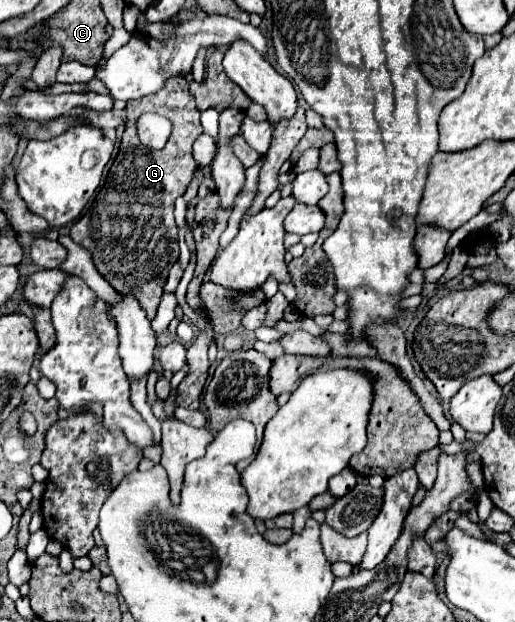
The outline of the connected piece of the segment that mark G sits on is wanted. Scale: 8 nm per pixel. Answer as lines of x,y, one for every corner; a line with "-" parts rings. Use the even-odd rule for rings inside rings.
171,78
161,92
143,96
139,100
127,100
127,126
119,146
119,154
113,160
107,182
95,196
91,208
87,208
77,222
73,222
69,236
73,242
87,248
93,256
97,272
121,294
133,294
143,304
147,318
155,316
163,286
167,282
171,266
179,258
179,228
175,224
175,200
185,194
191,184
191,174
199,168
191,146
203,134
199,122
199,110
189,94
185,78
-
143,112
163,114
171,120
173,130
163,150
147,148
139,142
135,122
-
131,194
161,194
159,204
133,200

